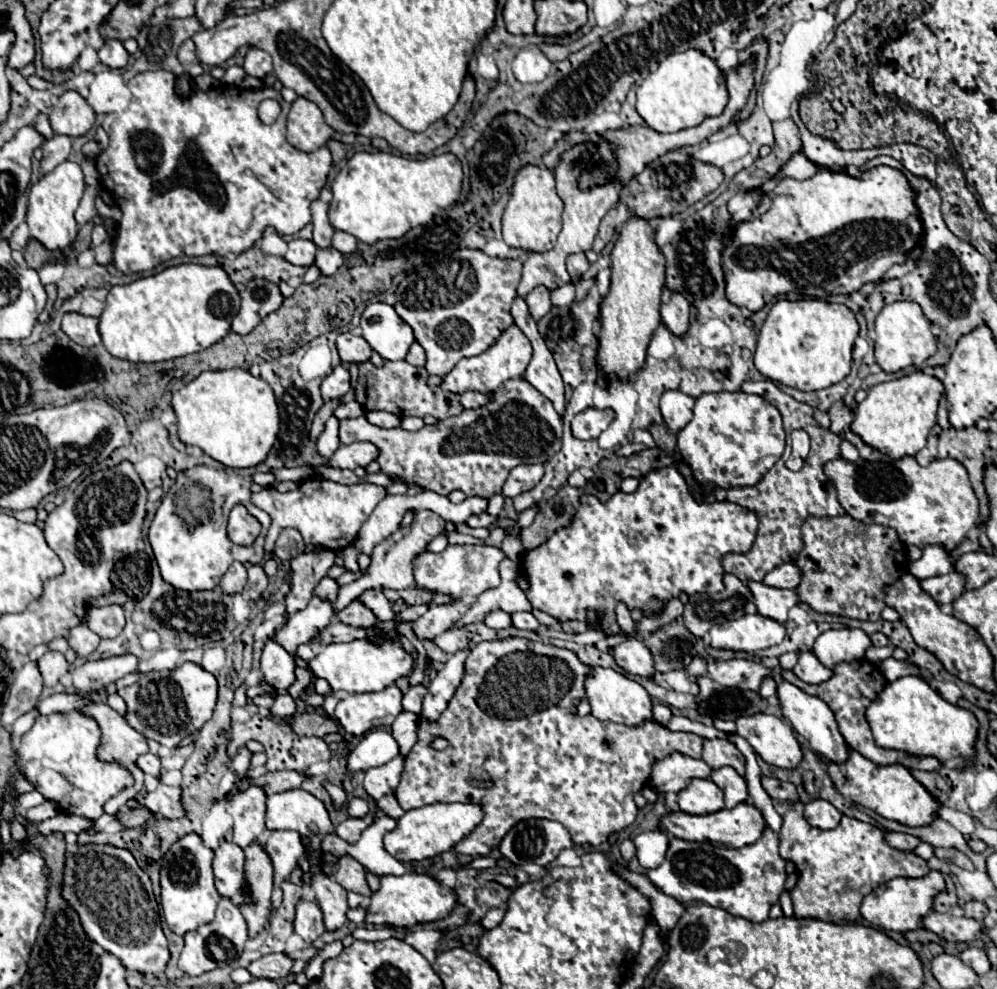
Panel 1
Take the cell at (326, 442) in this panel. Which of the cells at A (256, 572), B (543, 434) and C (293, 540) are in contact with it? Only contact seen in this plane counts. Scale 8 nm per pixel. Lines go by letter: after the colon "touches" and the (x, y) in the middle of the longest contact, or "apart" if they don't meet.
A: apart
B: touches (338, 433)
C: apart

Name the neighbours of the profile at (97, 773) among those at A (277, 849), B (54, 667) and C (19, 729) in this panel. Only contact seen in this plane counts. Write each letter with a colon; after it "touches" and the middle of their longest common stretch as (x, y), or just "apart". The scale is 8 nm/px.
A: apart
B: apart
C: touches (27, 731)

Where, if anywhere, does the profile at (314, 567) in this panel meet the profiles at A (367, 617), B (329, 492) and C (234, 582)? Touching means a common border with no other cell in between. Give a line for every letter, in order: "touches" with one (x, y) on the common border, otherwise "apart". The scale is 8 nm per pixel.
A: apart
B: touches (327, 548)
C: apart

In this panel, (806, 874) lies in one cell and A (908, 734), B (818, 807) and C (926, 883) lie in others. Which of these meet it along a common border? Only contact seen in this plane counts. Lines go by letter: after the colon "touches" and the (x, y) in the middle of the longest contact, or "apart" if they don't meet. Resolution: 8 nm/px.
A: apart
B: touches (816, 826)
C: touches (887, 881)

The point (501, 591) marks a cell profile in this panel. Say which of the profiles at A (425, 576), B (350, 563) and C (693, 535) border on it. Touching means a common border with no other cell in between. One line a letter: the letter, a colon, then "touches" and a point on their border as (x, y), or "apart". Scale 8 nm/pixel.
A: touches (494, 586)
B: apart
C: touches (529, 600)

